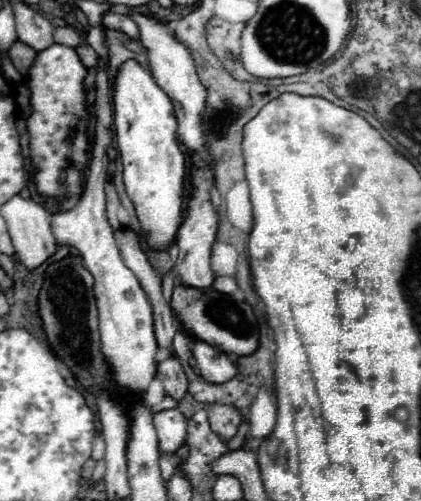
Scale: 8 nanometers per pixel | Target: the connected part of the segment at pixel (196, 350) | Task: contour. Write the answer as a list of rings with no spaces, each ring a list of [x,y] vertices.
[[[189,338],[191,340],[191,356],[195,362],[195,368],[207,382],[227,382],[237,374],[235,364],[229,360],[227,354],[221,354],[217,348],[209,346],[203,340]]]

